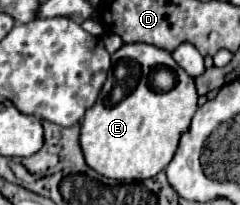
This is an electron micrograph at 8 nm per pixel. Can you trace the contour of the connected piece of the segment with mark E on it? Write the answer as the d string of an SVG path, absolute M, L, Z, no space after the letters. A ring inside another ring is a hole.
M126 44L124 48L112 54L112 70L106 80L106 86L102 88L96 104L86 110L86 116L82 120L80 144L84 150L86 164L106 178L146 180L146 178L156 176L172 160L178 148L180 136L188 130L196 108L198 108L198 92L194 86L194 78L190 78L174 62L170 52L150 46L150 44ZM162 70L164 72L168 70L172 74L170 84L156 82L156 74Z

